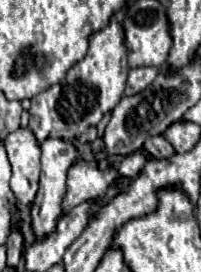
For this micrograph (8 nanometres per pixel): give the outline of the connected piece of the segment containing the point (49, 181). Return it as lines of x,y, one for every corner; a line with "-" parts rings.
46,138
42,142
42,174
40,174
40,188
38,188
38,194
32,202
32,210
30,210
30,216
32,216
32,232
36,236
36,240
42,240
46,238
48,234
54,232
60,216
62,216
62,210
60,210
60,198
64,194
64,186
66,186
66,170
68,166
80,156
78,148
70,142
70,140
62,140
62,138

